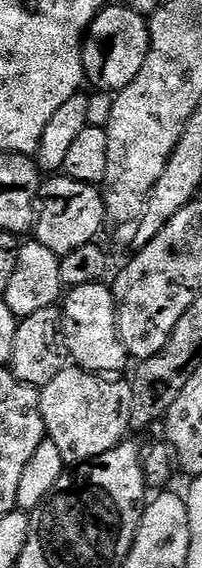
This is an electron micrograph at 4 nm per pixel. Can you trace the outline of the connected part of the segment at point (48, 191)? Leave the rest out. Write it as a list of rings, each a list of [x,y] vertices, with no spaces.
[[[50,177],[39,187],[32,235],[37,243],[48,245],[59,257],[72,253],[72,249],[80,249],[80,245],[95,242],[102,231],[102,223],[106,222],[106,200],[95,184]]]

